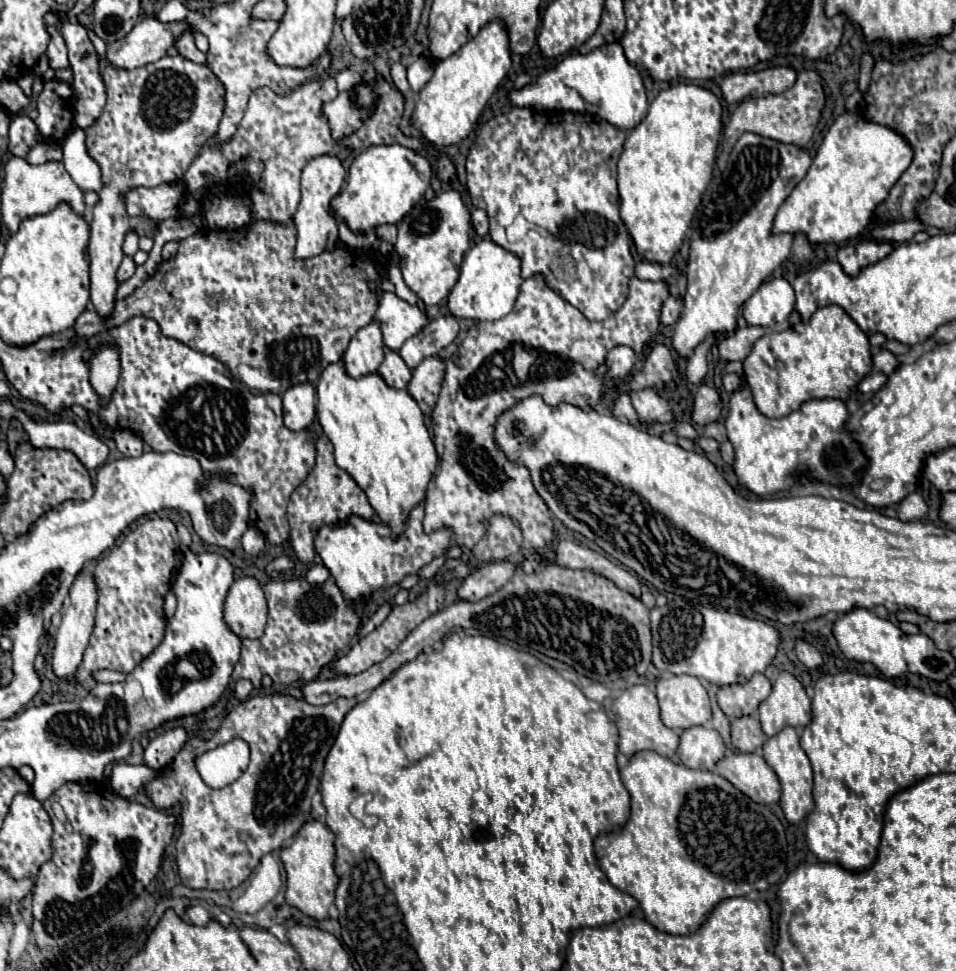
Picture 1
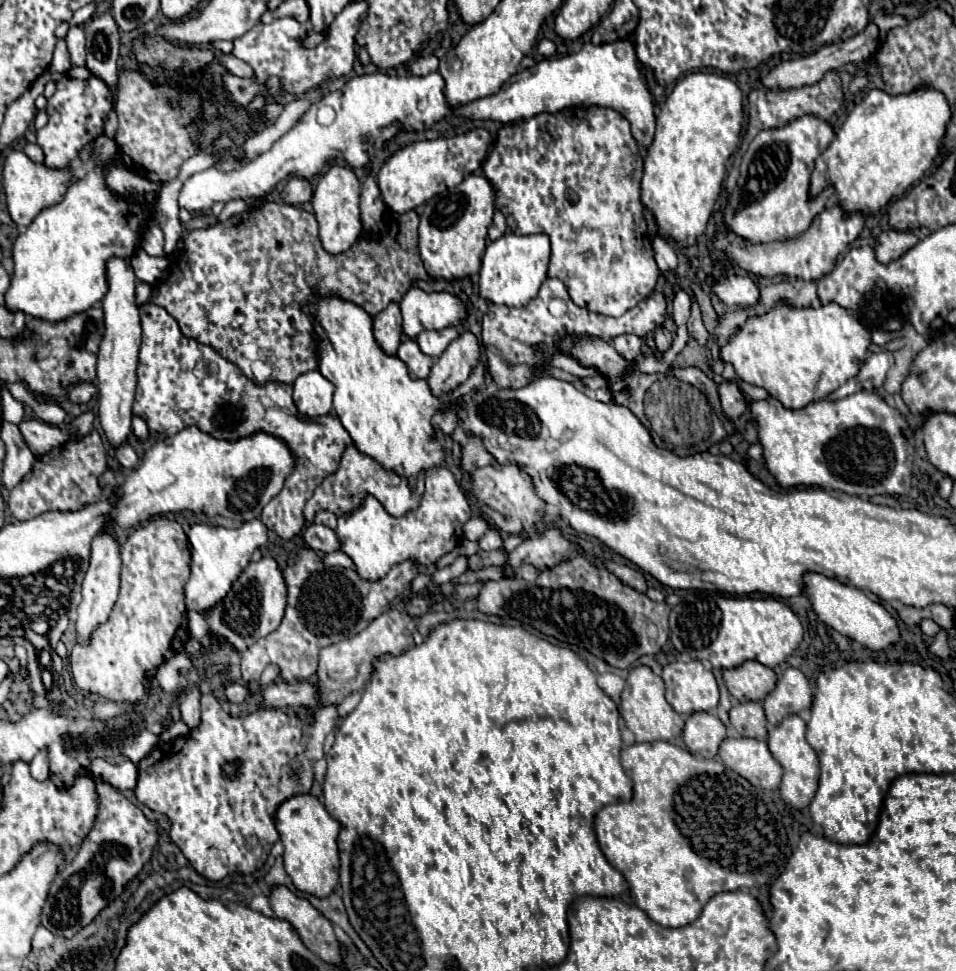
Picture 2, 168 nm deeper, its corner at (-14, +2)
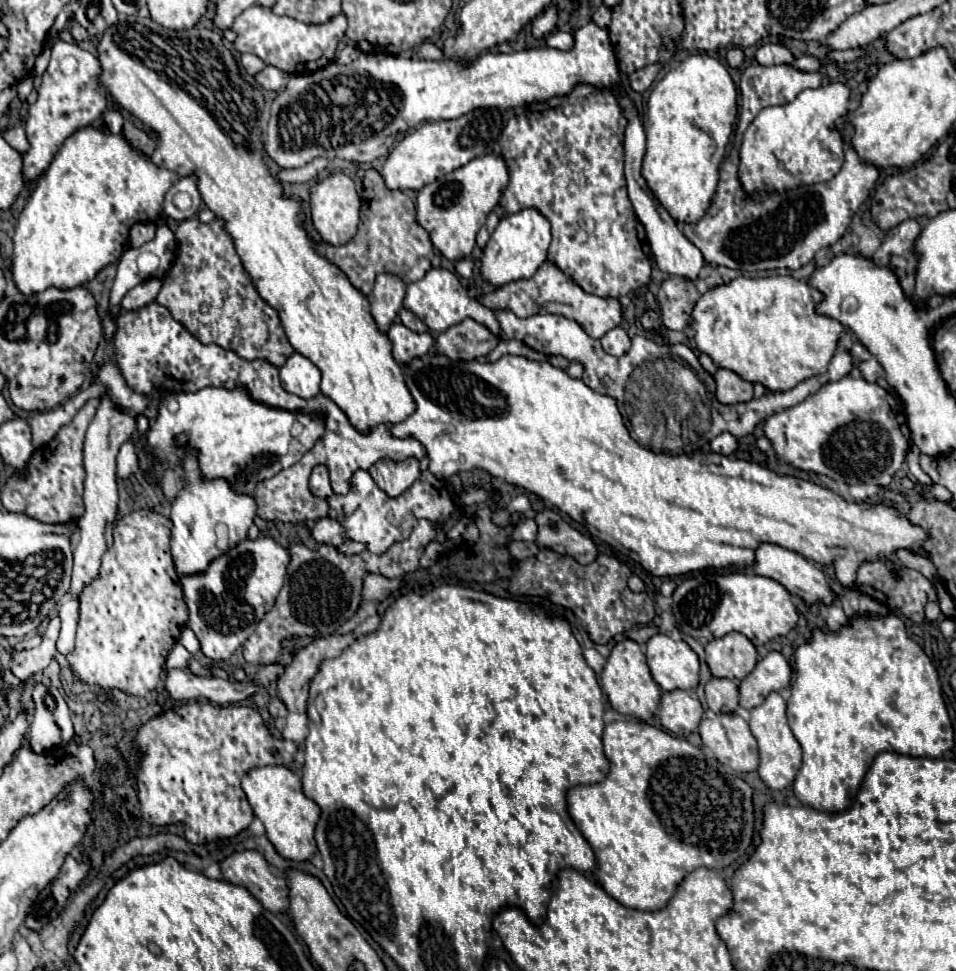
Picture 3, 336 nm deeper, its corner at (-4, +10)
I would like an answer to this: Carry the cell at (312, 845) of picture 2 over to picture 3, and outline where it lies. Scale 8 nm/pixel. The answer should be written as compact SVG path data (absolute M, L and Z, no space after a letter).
M284 765L256 767L248 771L242 779L242 789L254 809L254 815L264 823L268 839L282 857L292 861L306 861L318 851L314 843L314 823L318 821L318 805L304 795L300 777L292 769Z

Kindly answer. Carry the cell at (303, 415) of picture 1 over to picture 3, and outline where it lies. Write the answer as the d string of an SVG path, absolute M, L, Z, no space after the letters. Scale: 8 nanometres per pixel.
M292 353L280 367L280 381L288 393L302 399L312 399L320 393L320 371L300 353Z

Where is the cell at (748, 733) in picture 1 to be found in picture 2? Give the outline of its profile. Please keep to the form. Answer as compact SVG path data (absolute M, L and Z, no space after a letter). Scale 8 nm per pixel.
M748 701L734 705L730 709L730 723L742 737L752 737L760 741L766 741L768 737L768 721L762 703Z

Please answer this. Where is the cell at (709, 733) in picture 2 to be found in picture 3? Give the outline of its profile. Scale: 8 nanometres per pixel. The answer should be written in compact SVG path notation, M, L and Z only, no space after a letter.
M684 689L664 691L658 705L658 717L664 729L674 735L690 735L698 729L698 723L704 715L704 709L698 697Z

